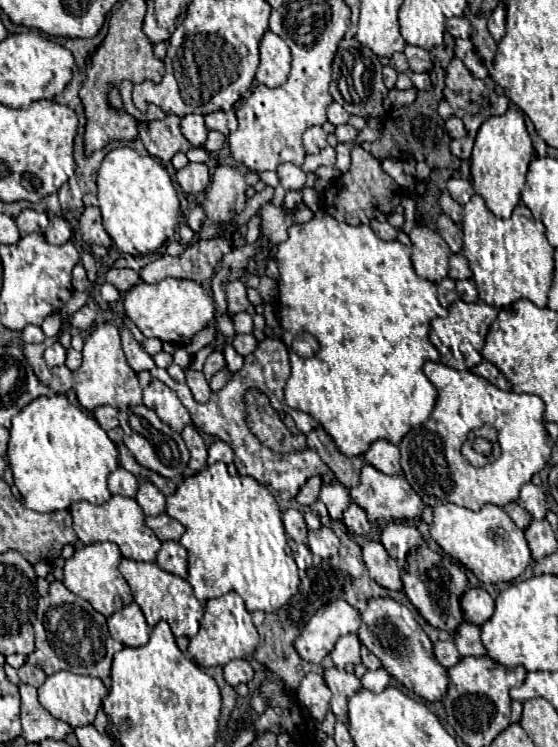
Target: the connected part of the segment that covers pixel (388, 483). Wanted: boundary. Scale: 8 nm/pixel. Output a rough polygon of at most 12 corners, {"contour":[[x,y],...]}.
{"contour":[[370,464],[350,496],[368,520],[408,520],[422,500],[402,474]]}

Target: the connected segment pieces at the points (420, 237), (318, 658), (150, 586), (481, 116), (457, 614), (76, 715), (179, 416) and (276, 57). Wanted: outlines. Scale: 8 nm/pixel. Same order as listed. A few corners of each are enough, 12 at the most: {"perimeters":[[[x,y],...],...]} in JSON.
{"perimeters":[[[414,226],[412,264],[420,278],[448,276],[450,248],[438,232]],[[334,600],[310,618],[294,648],[322,664],[336,640],[358,632],[358,610]],[[124,558],[146,622],[196,636],[204,608],[184,578]],[[454,58],[444,98],[474,138],[510,100]],[[414,548],[404,592],[428,624],[462,624],[466,574],[446,556]],[[56,672],[40,704],[72,728],[92,724],[108,688],[100,678]],[[156,378],[144,406],[176,432],[190,424],[178,394]],[[268,30],[260,42],[256,80],[282,86],[292,56],[284,40]]]}

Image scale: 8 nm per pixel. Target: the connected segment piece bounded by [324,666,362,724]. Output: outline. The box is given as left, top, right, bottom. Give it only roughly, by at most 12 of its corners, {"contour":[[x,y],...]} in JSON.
{"contour":[[336,666],[324,670],[332,690],[330,706],[346,724],[348,696],[362,688],[360,680]]}

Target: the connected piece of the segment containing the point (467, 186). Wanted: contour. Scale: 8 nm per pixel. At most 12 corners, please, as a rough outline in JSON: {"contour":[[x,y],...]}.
{"contour":[[448,180],[448,192],[466,204],[474,190],[468,180]]}

